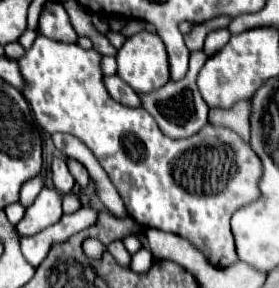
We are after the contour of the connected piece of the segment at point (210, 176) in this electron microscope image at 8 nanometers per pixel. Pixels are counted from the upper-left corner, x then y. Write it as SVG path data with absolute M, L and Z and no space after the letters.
M44 35L36 37L34 45L18 59L18 69L24 77L22 95L30 103L38 125L48 133L62 131L84 141L120 193L128 215L142 227L170 231L192 241L214 267L228 267L236 263L238 255L230 231L230 217L238 207L252 203L258 197L256 183L258 175L262 175L258 157L250 151L246 141L238 139L234 131L224 131L222 127L206 125L198 135L176 141L162 135L148 111L120 105L106 93L100 75L100 59L102 55L94 49L86 51L76 43L60 43Z

